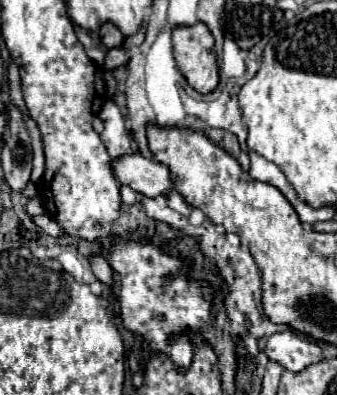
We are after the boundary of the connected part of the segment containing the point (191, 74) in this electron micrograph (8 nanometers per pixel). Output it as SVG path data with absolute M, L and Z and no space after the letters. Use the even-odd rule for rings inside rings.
M205 23L173 29L173 57L187 79L199 93L215 91L219 83L217 55L213 53L213 35Z

